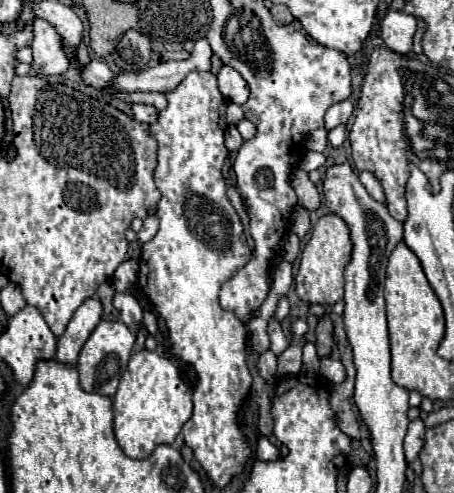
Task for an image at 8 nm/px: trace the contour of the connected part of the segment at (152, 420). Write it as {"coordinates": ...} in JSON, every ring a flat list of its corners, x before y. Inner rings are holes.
{"coordinates":[[145,348,135,352,113,396,115,436,123,452,129,458,147,458,159,444,173,444,181,426,191,418,191,394,171,358]]}

